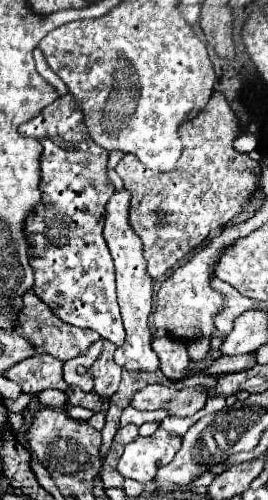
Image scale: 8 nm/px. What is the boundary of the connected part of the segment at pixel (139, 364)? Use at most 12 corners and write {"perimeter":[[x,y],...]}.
{"perimeter":[[122,189],[106,203],[104,239],[116,265],[126,343],[116,363],[154,371],[152,277]]}

